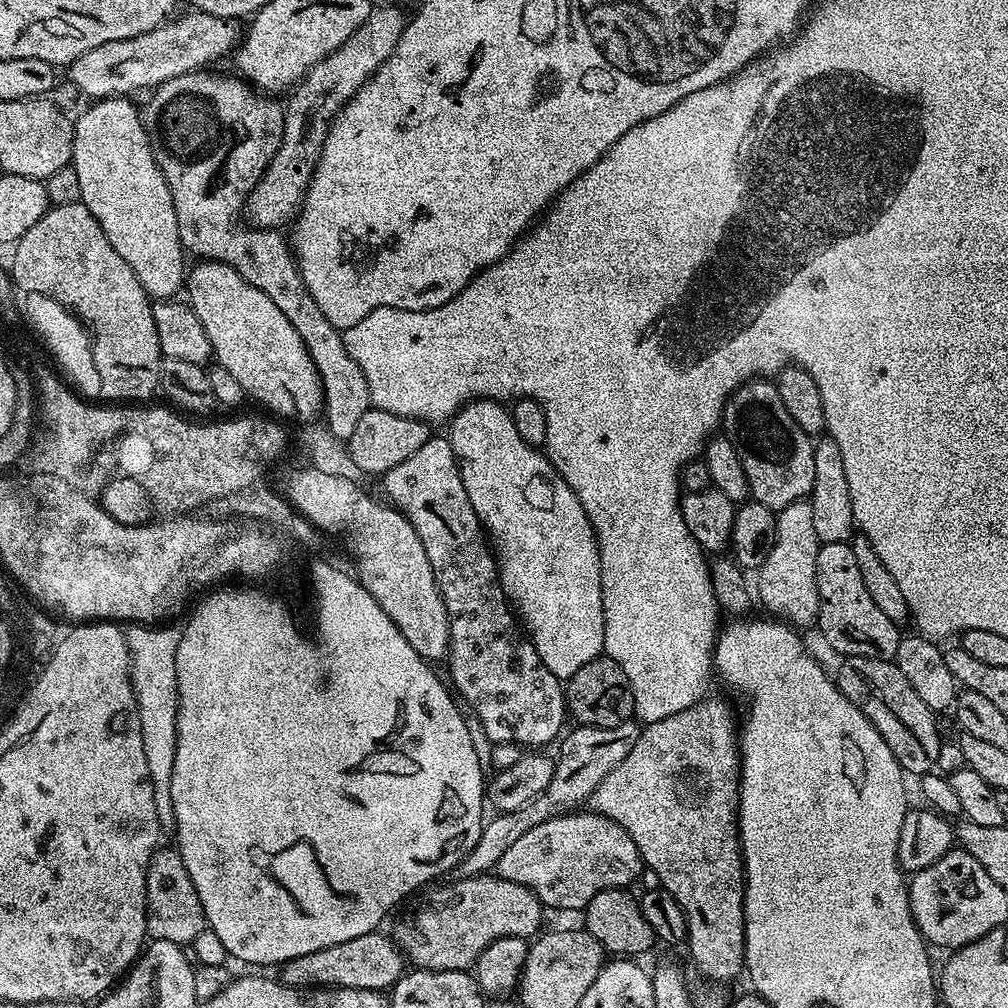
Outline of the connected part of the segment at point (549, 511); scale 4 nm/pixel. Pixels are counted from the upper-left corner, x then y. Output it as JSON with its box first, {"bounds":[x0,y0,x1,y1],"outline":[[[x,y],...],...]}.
{"bounds":[446,400,604,682],"outline":[[[473,400],[464,405],[450,421],[452,429],[446,432],[448,440],[456,455],[456,461],[462,474],[462,486],[466,486],[466,498],[470,498],[470,506],[474,506],[474,514],[480,519],[480,527],[484,529],[490,547],[494,553],[496,567],[500,573],[500,585],[504,587],[504,595],[519,623],[526,629],[534,650],[538,650],[538,658],[542,658],[542,666],[550,670],[562,682],[578,674],[586,662],[595,660],[604,651],[604,611],[602,610],[602,582],[600,581],[600,547],[596,545],[596,535],[590,526],[590,518],[586,518],[586,510],[582,510],[582,502],[578,502],[578,494],[570,490],[570,486],[558,474],[558,470],[548,460],[547,455],[537,445],[526,442],[522,434],[514,427],[511,411],[503,403],[495,400]]]}

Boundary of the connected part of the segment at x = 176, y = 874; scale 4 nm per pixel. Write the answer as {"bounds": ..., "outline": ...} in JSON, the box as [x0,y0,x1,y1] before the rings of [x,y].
{"bounds":[146,847,206,946],"outline":[[[175,847],[157,848],[146,874],[146,898],[148,899],[148,936],[152,940],[174,942],[181,946],[191,945],[198,934],[206,931],[206,921],[202,910],[202,898],[198,898],[198,888],[190,879],[190,870],[182,860],[180,850]]]}

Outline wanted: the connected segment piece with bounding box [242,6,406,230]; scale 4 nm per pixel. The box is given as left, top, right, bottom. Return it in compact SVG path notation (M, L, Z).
M373 7L366 22L362 22L362 26L358 26L358 30L354 30L354 34L350 34L350 38L346 38L338 50L315 64L304 79L291 89L288 104L286 100L283 105L282 142L262 178L242 205L243 215L248 215L249 222L253 224L249 225L253 229L280 230L283 224L291 225L300 215L333 120L344 105L354 98L354 94L358 94L363 84L368 83L368 79L382 67L386 58L394 54L394 46L398 46L398 38L402 38L405 23L406 16L398 9Z

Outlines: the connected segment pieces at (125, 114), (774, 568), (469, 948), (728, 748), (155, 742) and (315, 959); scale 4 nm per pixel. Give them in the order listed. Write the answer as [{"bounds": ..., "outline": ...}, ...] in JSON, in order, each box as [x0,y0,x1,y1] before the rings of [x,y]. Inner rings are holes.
[{"bounds":[72,96,186,301],"outline":[[[114,96],[89,103],[89,108],[74,120],[72,130],[72,168],[78,170],[82,185],[80,203],[85,204],[98,218],[98,226],[110,238],[110,246],[122,254],[126,266],[134,270],[138,282],[148,291],[153,301],[170,300],[181,295],[186,284],[186,253],[180,241],[178,218],[174,214],[174,198],[170,186],[152,153],[152,139],[144,128],[144,117],[131,99]]]},{"bounds":[754,499,821,626],"outline":[[[803,499],[779,509],[775,515],[773,546],[766,554],[764,564],[758,569],[760,577],[754,580],[759,603],[761,600],[772,611],[769,613],[793,626],[815,625],[820,615],[816,559],[821,543],[818,534],[814,534],[814,510],[811,503]]]},{"bounds":[412,874,546,972],"outline":[[[485,874],[483,876],[466,876],[455,881],[457,884],[444,884],[441,883],[439,886],[441,888],[433,887],[432,893],[428,896],[428,905],[425,908],[420,908],[416,912],[416,917],[412,920],[412,928],[416,931],[416,937],[412,940],[412,948],[416,951],[416,964],[420,966],[443,966],[446,970],[451,972],[463,972],[465,970],[471,969],[475,965],[476,959],[482,954],[482,950],[486,946],[490,946],[490,942],[494,942],[498,938],[506,938],[507,936],[517,936],[523,940],[528,940],[529,938],[535,937],[537,933],[541,931],[540,923],[544,920],[544,915],[546,915],[546,909],[536,895],[534,895],[529,888],[522,886],[518,882],[513,880],[504,880],[502,877],[495,874]]]},{"bounds":[586,698,745,982],"outline":[[[705,698],[694,706],[690,706],[686,710],[678,710],[678,714],[670,714],[670,718],[662,718],[662,722],[654,722],[641,727],[638,742],[634,742],[634,750],[630,750],[630,754],[626,754],[626,758],[622,758],[622,762],[618,762],[618,766],[614,766],[614,770],[610,770],[610,774],[606,774],[606,778],[602,778],[602,782],[598,782],[598,788],[590,794],[586,801],[587,807],[591,811],[598,813],[600,816],[610,818],[614,822],[618,822],[618,826],[622,826],[622,830],[626,830],[626,834],[630,834],[630,838],[634,838],[634,846],[638,846],[640,856],[644,859],[644,868],[652,871],[657,876],[659,887],[665,888],[678,902],[678,906],[684,912],[684,917],[688,923],[688,935],[686,937],[686,948],[692,951],[692,964],[705,976],[706,979],[712,980],[708,982],[720,982],[716,980],[732,980],[736,975],[745,971],[744,966],[744,855],[740,853],[740,745],[738,743],[738,720],[732,717],[732,712],[728,709],[728,704],[724,700],[711,700]]]},{"bounds":[127,626,181,829],"outline":[[[132,626],[127,629],[128,653],[132,659],[132,692],[138,706],[138,722],[142,722],[142,747],[146,750],[146,766],[150,769],[150,782],[154,786],[154,806],[158,810],[161,829],[176,827],[174,802],[170,790],[170,778],[174,778],[174,750],[176,749],[176,719],[178,718],[178,642],[181,629],[168,626]]]},{"bounds":[279,930,406,992],"outline":[[[377,930],[362,934],[362,938],[350,938],[350,942],[338,942],[338,946],[326,946],[326,950],[314,950],[314,954],[302,954],[302,958],[287,960],[279,965],[279,979],[288,986],[335,986],[371,992],[391,989],[404,975],[406,965],[399,946],[382,933]]]}]

